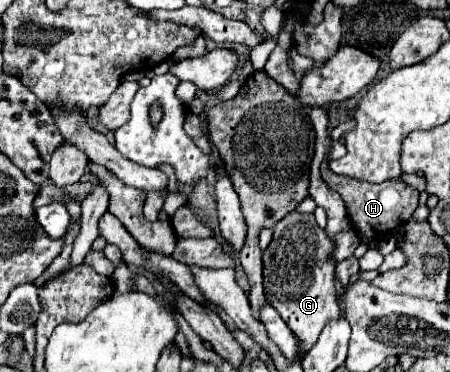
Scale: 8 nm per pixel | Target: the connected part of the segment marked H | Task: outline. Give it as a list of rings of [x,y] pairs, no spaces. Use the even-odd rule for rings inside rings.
[[[329,161],[321,163],[321,177],[327,183],[327,187],[335,193],[339,193],[347,205],[347,213],[353,221],[353,227],[357,233],[363,233],[369,239],[375,239],[379,233],[389,233],[397,225],[403,225],[411,219],[413,211],[419,207],[419,193],[413,187],[407,187],[401,179],[387,179],[383,183],[365,183],[355,177],[337,175],[329,169]]]

